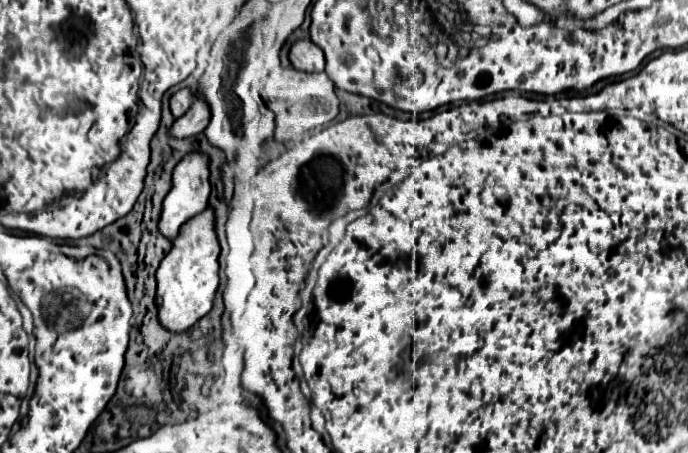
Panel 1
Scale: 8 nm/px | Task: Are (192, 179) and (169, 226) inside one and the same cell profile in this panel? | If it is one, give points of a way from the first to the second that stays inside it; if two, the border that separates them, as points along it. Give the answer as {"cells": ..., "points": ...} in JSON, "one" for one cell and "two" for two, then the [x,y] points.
{"cells":"one","points":[[173,206],[171,219]]}

